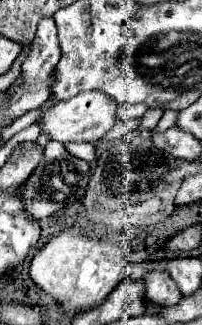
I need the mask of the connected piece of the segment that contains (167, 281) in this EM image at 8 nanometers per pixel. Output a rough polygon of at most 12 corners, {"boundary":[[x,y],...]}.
{"boundary":[[168,272],[144,276],[146,298],[174,306],[182,292]]}

